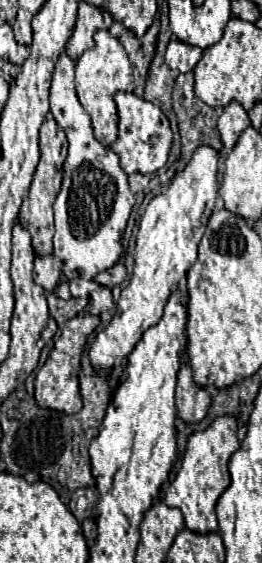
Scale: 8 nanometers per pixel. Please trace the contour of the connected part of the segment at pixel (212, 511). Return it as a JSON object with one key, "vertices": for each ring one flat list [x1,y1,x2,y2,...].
{"vertices":[[218,417,206,431,194,433,188,439,188,449,184,453,182,467,164,495,164,503,168,507,176,507,182,511,184,523,192,533,208,535,218,531,216,503,220,495,230,487,228,461,240,449,240,443,236,439,236,429,238,423,234,417]]}

